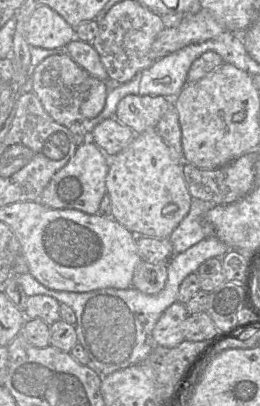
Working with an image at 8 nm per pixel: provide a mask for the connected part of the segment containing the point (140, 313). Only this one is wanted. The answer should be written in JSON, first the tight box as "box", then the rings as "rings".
{"box":[16,235,230,376],"rings":[[[215,235],[204,238],[187,250],[174,254],[168,261],[168,275],[164,288],[155,295],[148,295],[130,287],[127,289],[104,288],[90,292],[67,292],[51,290],[38,282],[30,273],[16,275],[17,281],[28,296],[48,295],[60,304],[71,307],[76,315],[77,341],[86,351],[91,362],[107,376],[115,371],[143,362],[158,346],[153,329],[163,312],[178,301],[182,281],[207,259],[223,257],[230,248]]]}

